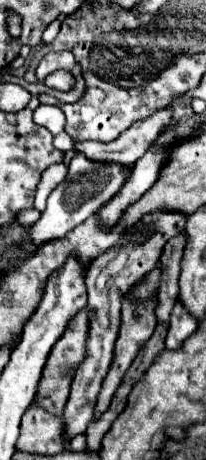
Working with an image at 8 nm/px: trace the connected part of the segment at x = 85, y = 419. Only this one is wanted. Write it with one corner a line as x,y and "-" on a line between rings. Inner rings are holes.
151,211
149,215
143,215
135,225
131,225
125,235
119,239
119,243
111,249
107,249
103,255
99,255
89,271
87,271
87,293
89,293
89,319
91,319
91,331
87,341
87,359
83,361
83,367
79,367
73,383
69,401
65,405
63,413
63,425
65,433
63,439
69,441
79,433
85,433
87,425
93,419
95,399
101,389
101,381
109,371
111,359
113,359
113,345
121,327
121,299
125,291
133,283
137,283
143,275
147,275
151,269
157,267
163,247
169,239
173,239
177,233
185,229
187,215
179,211

